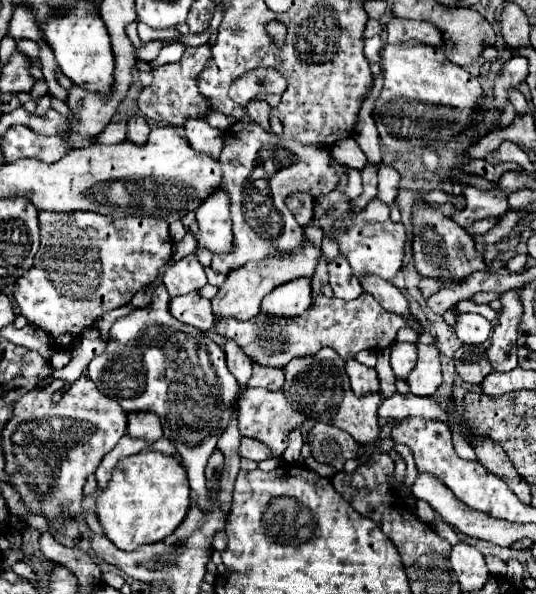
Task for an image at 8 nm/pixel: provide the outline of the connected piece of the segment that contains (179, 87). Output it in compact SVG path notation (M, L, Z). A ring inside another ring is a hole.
M203 44L197 48L185 48L185 54L179 62L155 68L151 86L147 86L137 100L139 110L151 120L163 120L175 126L183 126L187 118L205 118L211 112L211 108L197 90L197 78L199 72L209 64L209 60L211 60L211 46Z

